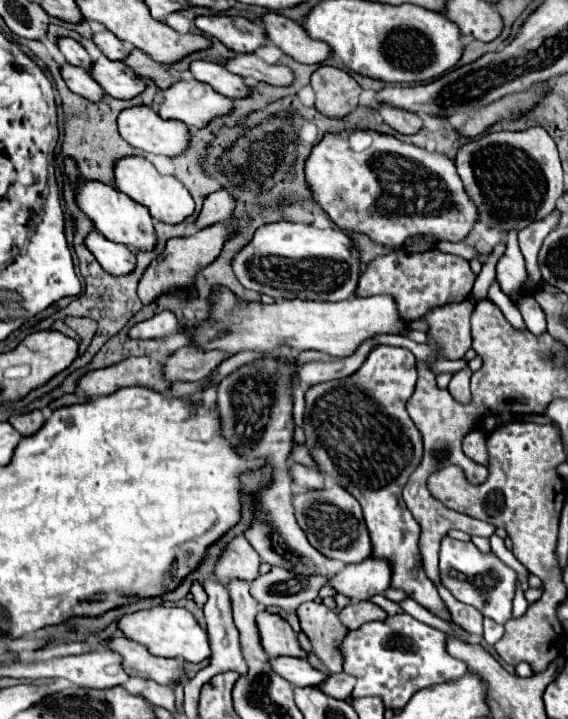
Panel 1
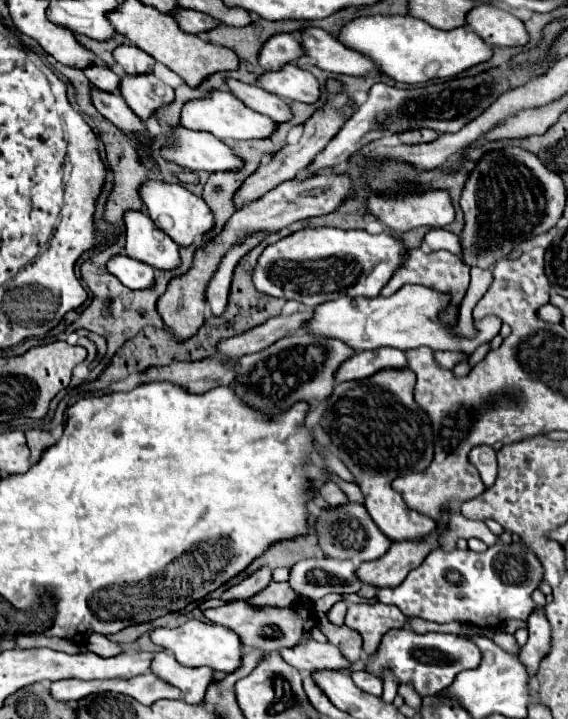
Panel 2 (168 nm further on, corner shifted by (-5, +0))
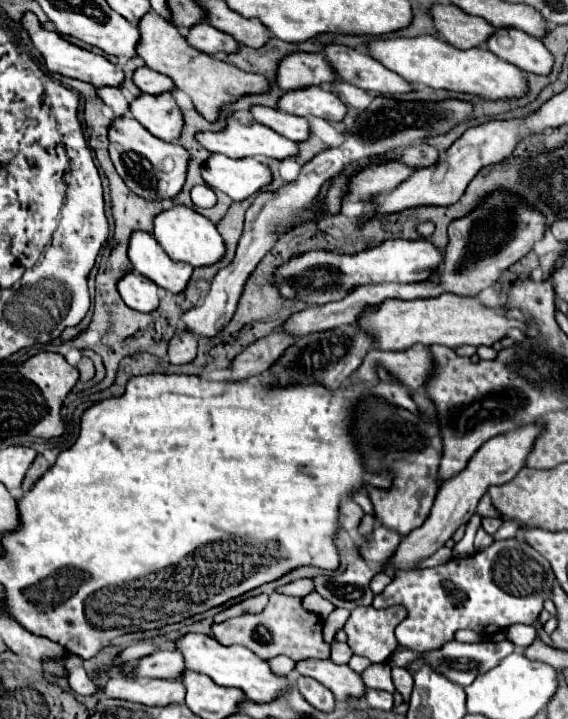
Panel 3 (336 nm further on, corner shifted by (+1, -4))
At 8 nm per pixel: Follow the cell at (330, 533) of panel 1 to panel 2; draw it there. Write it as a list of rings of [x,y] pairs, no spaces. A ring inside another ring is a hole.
[[[348,501],[348,505],[322,509],[314,527],[316,527],[320,549],[328,557],[334,557],[334,559],[350,559],[354,563],[364,563],[364,561],[382,557],[392,545],[390,539],[384,533],[380,533],[380,529],[374,525],[366,507],[360,503],[352,503],[352,501]]]

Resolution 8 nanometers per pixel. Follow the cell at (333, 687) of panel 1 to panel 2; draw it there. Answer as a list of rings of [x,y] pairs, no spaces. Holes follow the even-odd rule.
[[[352,671],[350,677],[352,677],[354,685],[358,689],[362,689],[364,693],[370,693],[370,695],[376,695],[376,697],[382,695],[382,681],[376,675],[372,675],[368,671]]]

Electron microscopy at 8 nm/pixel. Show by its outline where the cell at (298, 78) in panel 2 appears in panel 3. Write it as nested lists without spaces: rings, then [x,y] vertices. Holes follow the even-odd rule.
[[[308,87],[298,91],[288,91],[280,99],[280,109],[290,115],[314,115],[326,121],[342,121],[346,115],[346,105],[334,95],[320,87]]]

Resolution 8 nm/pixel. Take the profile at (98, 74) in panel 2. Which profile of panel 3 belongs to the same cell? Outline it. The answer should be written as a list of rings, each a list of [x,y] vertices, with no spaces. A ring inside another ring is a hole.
[[[100,87],[96,89],[98,95],[104,99],[104,103],[114,111],[114,117],[124,117],[130,109],[130,103],[124,99],[124,95],[120,93],[120,89],[114,89],[114,87]]]

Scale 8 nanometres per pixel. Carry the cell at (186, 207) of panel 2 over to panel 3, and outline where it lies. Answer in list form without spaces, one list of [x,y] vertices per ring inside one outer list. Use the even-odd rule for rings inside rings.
[[[176,205],[176,207],[160,213],[154,219],[154,237],[162,245],[162,249],[168,253],[170,259],[190,263],[192,267],[214,265],[214,263],[222,261],[226,255],[226,245],[218,233],[216,225],[184,205]]]

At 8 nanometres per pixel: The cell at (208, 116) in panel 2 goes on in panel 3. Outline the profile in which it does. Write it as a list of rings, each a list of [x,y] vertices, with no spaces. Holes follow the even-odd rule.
[[[236,117],[228,119],[228,127],[220,133],[198,133],[196,139],[212,153],[222,153],[232,159],[262,157],[262,159],[288,159],[298,155],[298,145],[276,131],[254,123],[240,125]]]

